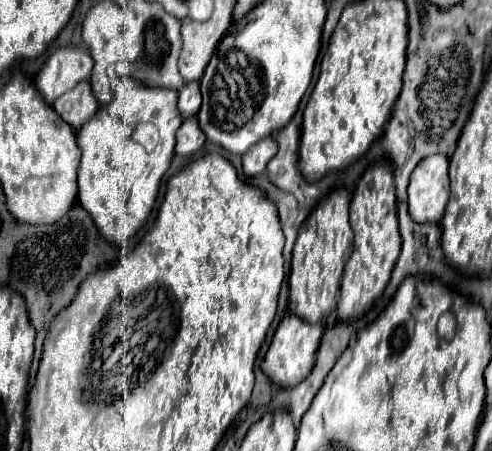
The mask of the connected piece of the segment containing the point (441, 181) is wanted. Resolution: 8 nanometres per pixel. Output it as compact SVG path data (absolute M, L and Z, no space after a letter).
M433 154L423 158L413 170L407 204L409 214L415 222L439 222L449 200L449 176L447 176L449 158L445 154Z

